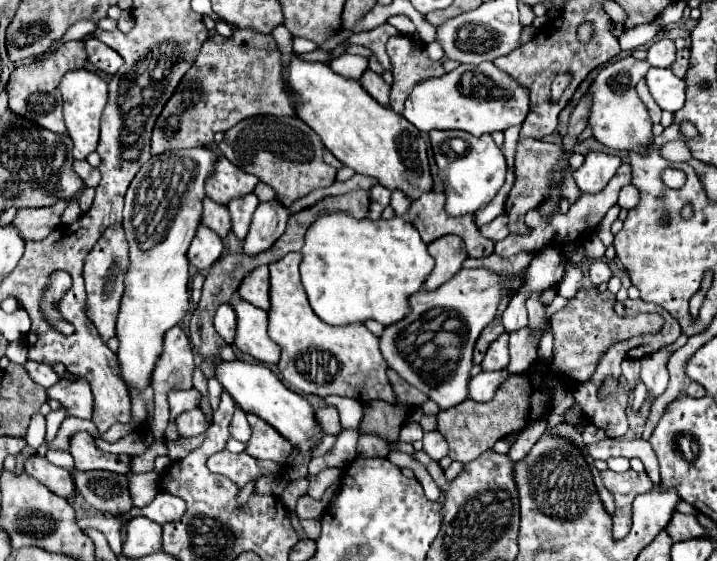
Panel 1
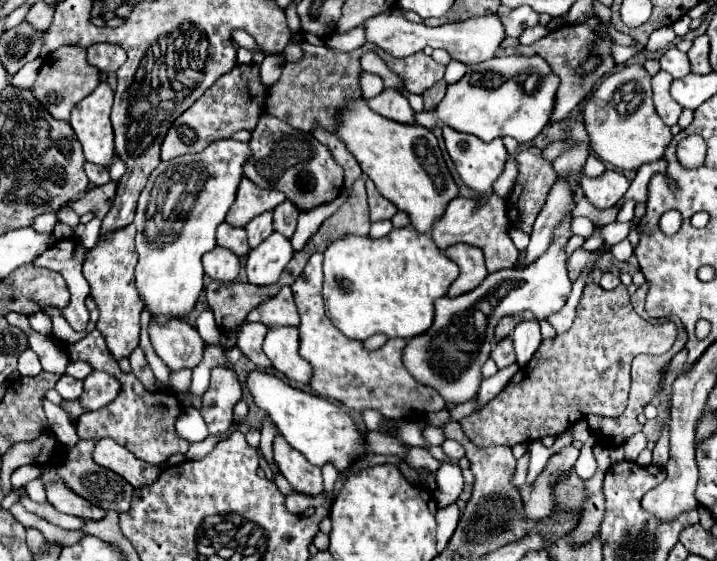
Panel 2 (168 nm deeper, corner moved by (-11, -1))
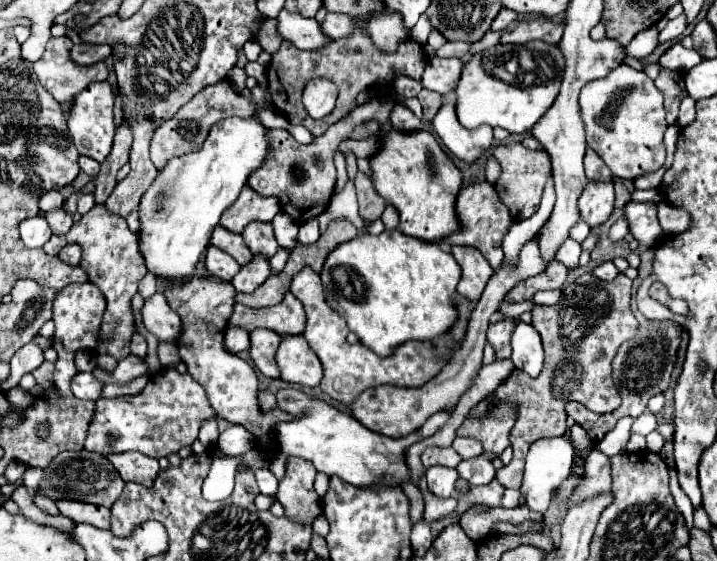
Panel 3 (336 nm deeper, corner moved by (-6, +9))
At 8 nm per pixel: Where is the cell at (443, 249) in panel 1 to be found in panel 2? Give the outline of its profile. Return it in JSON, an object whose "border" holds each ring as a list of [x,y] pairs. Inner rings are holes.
{"border":[[[453,244],[445,250],[445,256],[451,258],[459,266],[459,276],[453,280],[451,288],[447,290],[447,296],[459,296],[483,282],[487,276],[485,264],[483,264],[483,252],[479,248],[469,244]]]}

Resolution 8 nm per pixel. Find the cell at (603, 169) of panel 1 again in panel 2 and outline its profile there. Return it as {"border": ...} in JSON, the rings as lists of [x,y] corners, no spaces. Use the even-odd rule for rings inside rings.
{"border":[[[605,170],[603,174],[605,176],[597,176],[597,178],[581,176],[581,188],[583,188],[583,194],[597,208],[611,208],[627,192],[629,180],[619,170]]]}

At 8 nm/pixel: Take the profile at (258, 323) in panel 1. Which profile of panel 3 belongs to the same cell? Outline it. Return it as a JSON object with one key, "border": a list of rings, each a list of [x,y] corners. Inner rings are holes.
{"border":[[[284,336],[276,360],[286,382],[314,388],[322,380],[322,364],[302,336]]]}

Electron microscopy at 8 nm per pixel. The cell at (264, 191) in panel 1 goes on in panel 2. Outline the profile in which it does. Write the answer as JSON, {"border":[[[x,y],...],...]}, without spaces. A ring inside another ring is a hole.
{"border":[[[285,200],[283,204],[279,204],[279,208],[273,210],[273,226],[275,226],[275,230],[279,230],[287,238],[291,238],[293,232],[295,232],[297,216],[299,216],[299,210],[291,204],[291,200]]]}

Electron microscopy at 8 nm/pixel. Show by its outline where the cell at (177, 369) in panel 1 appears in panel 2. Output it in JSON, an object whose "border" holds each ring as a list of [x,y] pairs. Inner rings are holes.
{"border":[[[151,320],[149,336],[155,352],[171,372],[195,368],[203,358],[205,342],[185,320],[171,320],[169,324],[157,324]]]}

